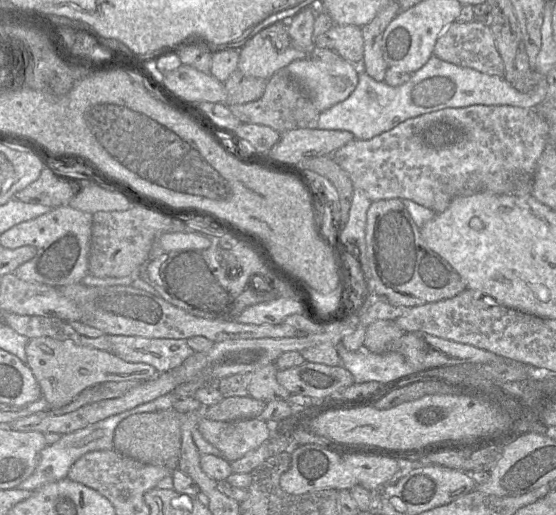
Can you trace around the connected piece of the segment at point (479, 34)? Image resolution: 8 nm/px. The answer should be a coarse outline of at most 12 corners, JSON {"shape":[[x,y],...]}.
{"shape":[[455,21],[433,55],[504,77],[489,24]]}

